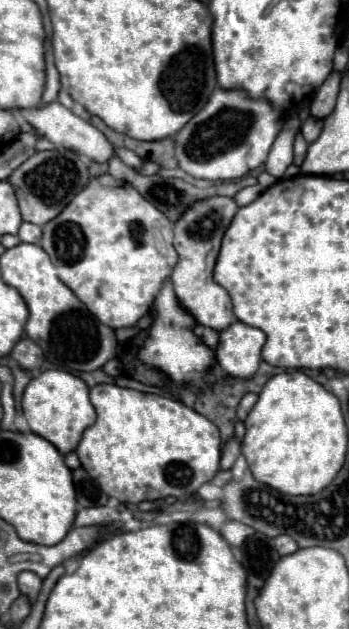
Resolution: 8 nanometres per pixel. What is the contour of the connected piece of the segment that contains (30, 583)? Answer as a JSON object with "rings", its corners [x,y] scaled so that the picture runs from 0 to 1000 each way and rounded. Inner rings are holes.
{"rings":[[[72,906],[72,909],[54,909],[49,925],[54,925],[54,938],[60,938],[66,944],[77,944],[77,948],[89,951],[89,957],[100,957],[106,944],[112,944],[112,938],[117,938],[117,928],[123,928],[117,919],[112,919],[100,909]]]}

